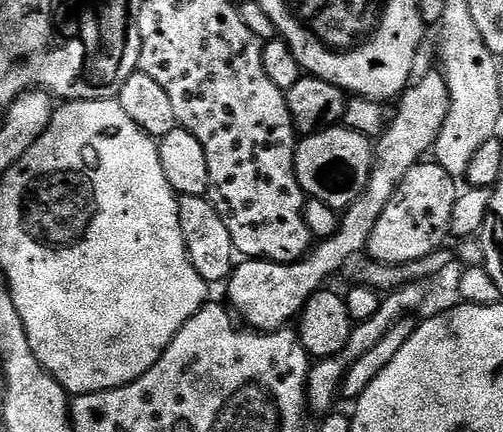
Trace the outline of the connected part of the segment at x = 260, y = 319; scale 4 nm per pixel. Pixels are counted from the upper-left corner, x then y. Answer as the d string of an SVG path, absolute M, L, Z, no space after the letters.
M434 71L420 77L402 94L397 102L398 114L389 118L382 136L377 138L373 146L374 166L370 181L366 190L341 214L337 231L319 240L303 260L293 261L290 265L257 259L246 259L235 264L234 272L228 278L228 305L249 328L269 334L287 328L301 314L308 299L312 299L314 293L325 286L322 284L329 277L336 276L357 253L367 252L370 236L372 231L376 231L380 215L384 215L384 207L388 207L388 199L392 199L404 175L408 175L408 171L423 160L422 153L429 154L433 150L440 127L444 127L444 119L448 115L448 87L441 72Z

